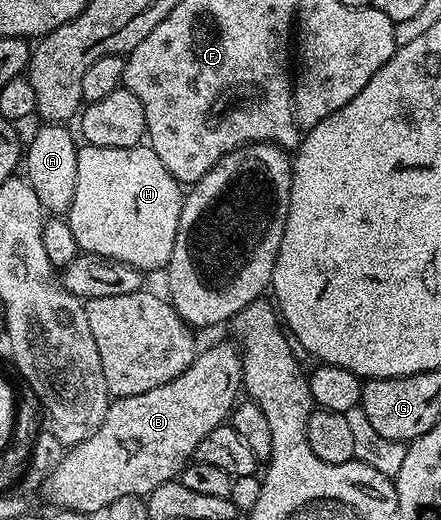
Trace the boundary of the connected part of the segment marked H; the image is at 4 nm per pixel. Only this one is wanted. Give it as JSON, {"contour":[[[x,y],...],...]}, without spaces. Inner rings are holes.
{"contour":[[[83,143],[76,158],[76,194],[72,194],[68,223],[83,253],[124,262],[150,274],[153,268],[165,269],[169,265],[183,199],[184,192],[178,181],[168,174],[164,162],[156,158],[150,147],[105,148]]]}

